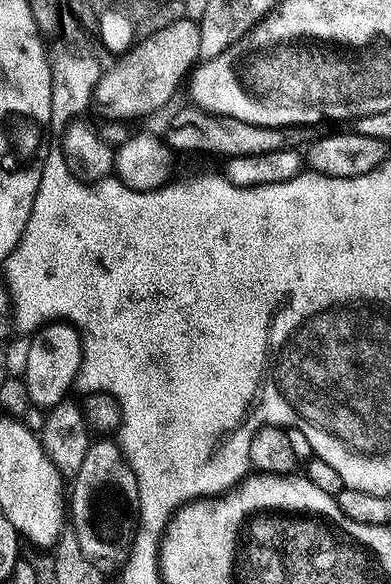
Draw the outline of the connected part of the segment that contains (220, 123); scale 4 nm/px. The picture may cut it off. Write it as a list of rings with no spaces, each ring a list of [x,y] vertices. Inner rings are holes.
[[[188,106],[169,120],[169,129],[163,132],[163,139],[170,148],[181,152],[202,152],[205,156],[242,156],[243,154],[271,154],[271,150],[294,147],[289,136],[275,136],[275,128],[239,122],[239,118],[214,116],[202,112],[195,106]]]

